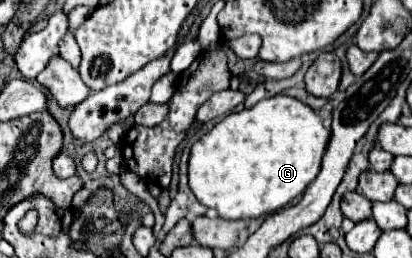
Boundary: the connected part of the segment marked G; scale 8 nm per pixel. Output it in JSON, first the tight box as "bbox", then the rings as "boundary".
{"bbox":[188,94,330,220],"boundary":[[[284,94],[260,100],[248,110],[228,114],[198,142],[194,142],[188,160],[190,190],[200,204],[214,208],[218,216],[226,220],[248,220],[272,214],[302,194],[306,186],[318,176],[328,138],[330,130],[322,124],[320,116],[300,100]]]}

